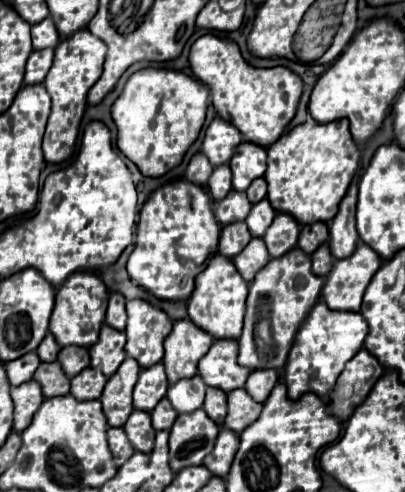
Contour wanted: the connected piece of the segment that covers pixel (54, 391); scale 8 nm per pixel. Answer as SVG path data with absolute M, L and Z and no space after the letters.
M42 362L34 372L34 380L42 386L42 394L46 398L64 396L70 392L70 380L66 378L58 362Z

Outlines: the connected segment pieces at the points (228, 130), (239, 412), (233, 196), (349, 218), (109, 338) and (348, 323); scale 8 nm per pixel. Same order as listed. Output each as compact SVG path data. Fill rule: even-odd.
M216 116L212 124L206 128L202 152L208 156L212 166L220 166L234 156L236 146L240 142L242 142L242 134L238 132L238 128Z
M236 390L228 394L228 416L224 426L240 434L246 426L250 426L262 412L262 404L254 402L246 390Z
M232 190L224 200L220 200L216 204L216 218L220 224L232 224L232 222L238 222L238 220L244 220L250 212L252 204L248 202L246 198L246 192L238 192L238 190Z
M359 176L350 184L346 196L340 202L340 210L336 218L330 222L328 246L334 258L348 258L358 242L356 229L356 204L358 196Z
M104 324L100 330L100 340L94 346L90 346L92 368L100 368L104 376L112 376L126 358L124 344L126 344L126 334Z
M320 300L302 322L288 356L286 364L288 398L298 400L306 392L314 392L318 396L328 394L334 388L340 372L344 370L344 364L350 358L354 358L354 354L362 348L366 334L368 334L368 324L360 312L330 310Z

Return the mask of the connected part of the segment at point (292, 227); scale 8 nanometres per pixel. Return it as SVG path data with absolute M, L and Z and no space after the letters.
M278 214L272 226L264 234L264 242L268 246L270 256L278 258L288 250L292 250L298 242L298 234L300 234L300 224L288 214Z

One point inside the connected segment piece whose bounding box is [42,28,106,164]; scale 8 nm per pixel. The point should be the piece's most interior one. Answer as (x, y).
(77, 65)

